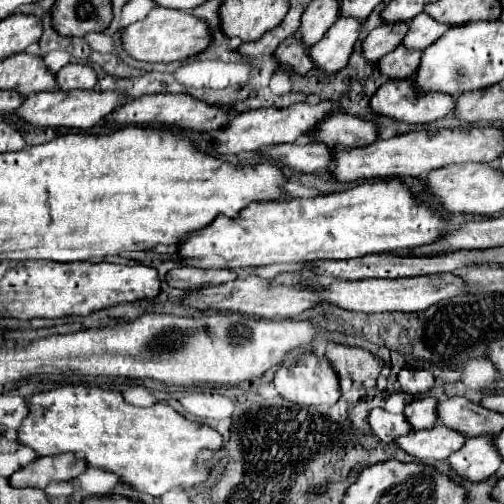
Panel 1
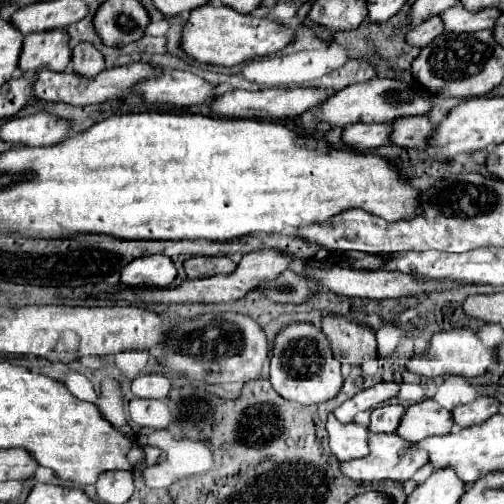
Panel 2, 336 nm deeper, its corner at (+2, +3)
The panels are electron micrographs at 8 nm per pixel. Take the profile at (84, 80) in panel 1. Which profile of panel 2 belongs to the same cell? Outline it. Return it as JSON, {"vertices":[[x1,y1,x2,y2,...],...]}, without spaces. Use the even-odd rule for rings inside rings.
{"vertices":[[76,43,72,49,72,61,70,61,72,73,80,77,96,77,106,69,102,53,90,45,90,43]]}

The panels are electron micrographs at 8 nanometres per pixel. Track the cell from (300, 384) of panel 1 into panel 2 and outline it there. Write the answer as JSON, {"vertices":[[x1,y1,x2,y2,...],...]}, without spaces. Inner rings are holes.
{"vertices":[[292,323,278,333,270,359,270,383,278,395,300,405,318,405,340,393,340,363,334,359,328,339,320,327,312,323]]}

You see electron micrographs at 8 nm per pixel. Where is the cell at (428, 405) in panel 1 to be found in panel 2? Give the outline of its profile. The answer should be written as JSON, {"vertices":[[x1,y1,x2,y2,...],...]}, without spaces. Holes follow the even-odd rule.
{"vertices":[[382,405,372,411,370,419,370,431,372,433,394,433,400,425,400,419,404,415,404,405]]}

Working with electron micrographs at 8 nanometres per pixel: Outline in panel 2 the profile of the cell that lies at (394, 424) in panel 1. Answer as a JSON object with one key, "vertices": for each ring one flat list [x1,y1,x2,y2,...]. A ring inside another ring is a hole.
{"vertices":[[332,413,328,415,326,431,330,435,330,449,340,461,366,457,370,453,370,429,358,423,340,423]]}

